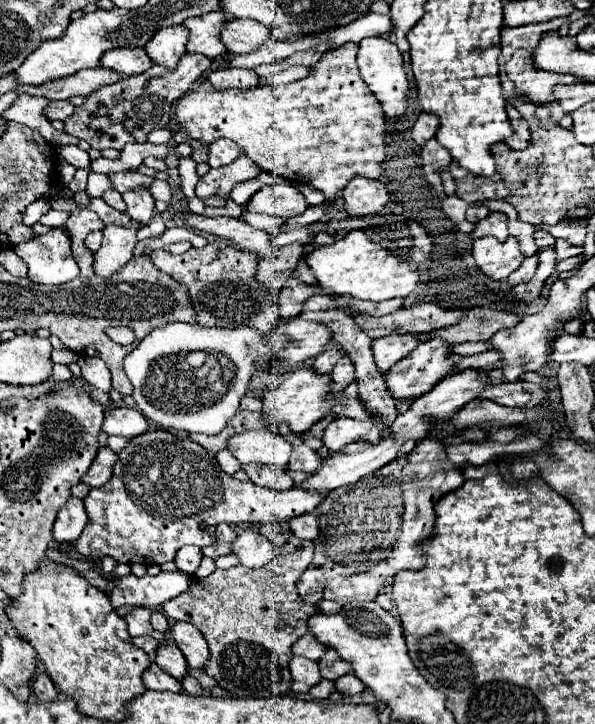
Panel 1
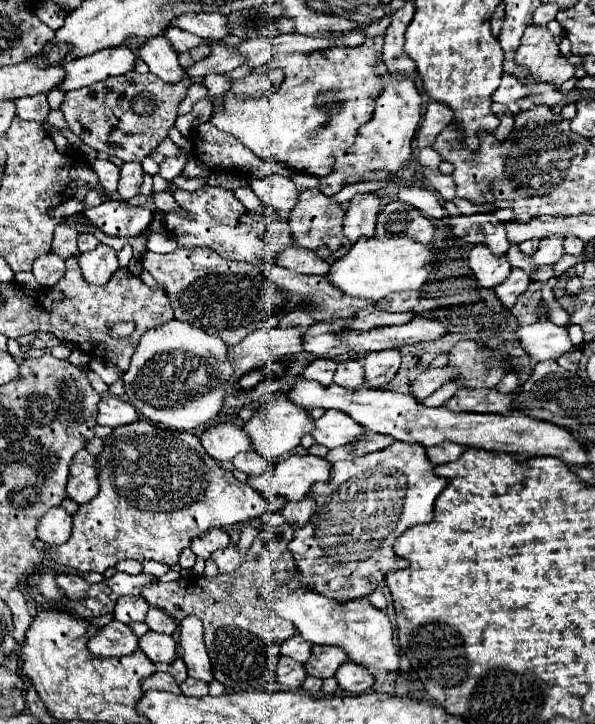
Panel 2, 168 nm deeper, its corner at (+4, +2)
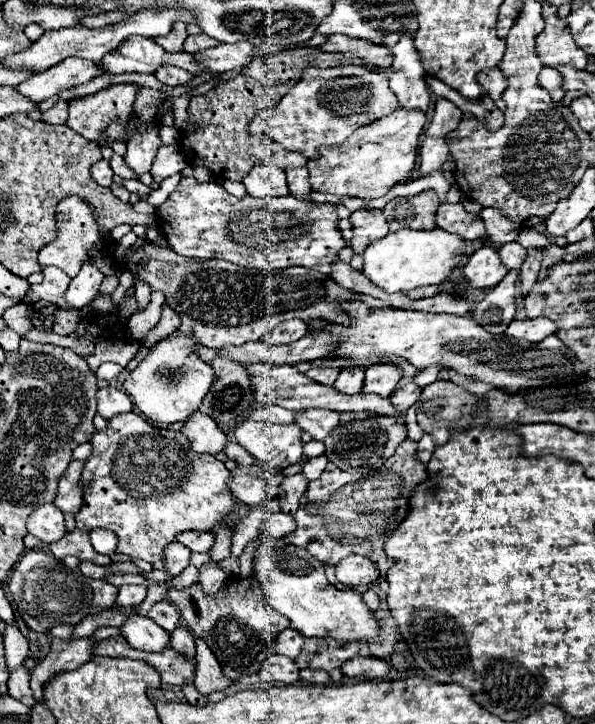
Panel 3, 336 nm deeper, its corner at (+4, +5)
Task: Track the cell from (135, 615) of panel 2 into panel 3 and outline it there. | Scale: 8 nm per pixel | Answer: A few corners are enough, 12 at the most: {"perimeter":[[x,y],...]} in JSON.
{"perimeter":[[121,585],[117,605],[139,605],[145,585]]}

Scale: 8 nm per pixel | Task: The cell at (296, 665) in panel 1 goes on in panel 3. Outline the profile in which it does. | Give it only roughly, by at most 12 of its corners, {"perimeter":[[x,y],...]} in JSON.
{"perimeter":[[271,655],[261,671],[261,681],[293,685],[299,667],[293,659]]}

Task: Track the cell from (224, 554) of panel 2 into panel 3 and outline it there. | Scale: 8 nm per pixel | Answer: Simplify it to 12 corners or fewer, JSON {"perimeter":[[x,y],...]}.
{"perimeter":[[219,563],[199,567],[199,581],[205,595],[215,595],[227,575]]}

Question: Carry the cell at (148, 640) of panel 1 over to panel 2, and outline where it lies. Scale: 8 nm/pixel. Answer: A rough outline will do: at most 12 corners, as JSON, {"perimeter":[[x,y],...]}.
{"perimeter":[[113,620],[91,640],[95,656],[133,654],[139,636]]}

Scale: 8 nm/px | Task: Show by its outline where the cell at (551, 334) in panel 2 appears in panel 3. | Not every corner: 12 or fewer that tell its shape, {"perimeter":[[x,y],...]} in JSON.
{"perimeter":[[551,319],[513,321],[509,337],[543,341],[557,331]]}

